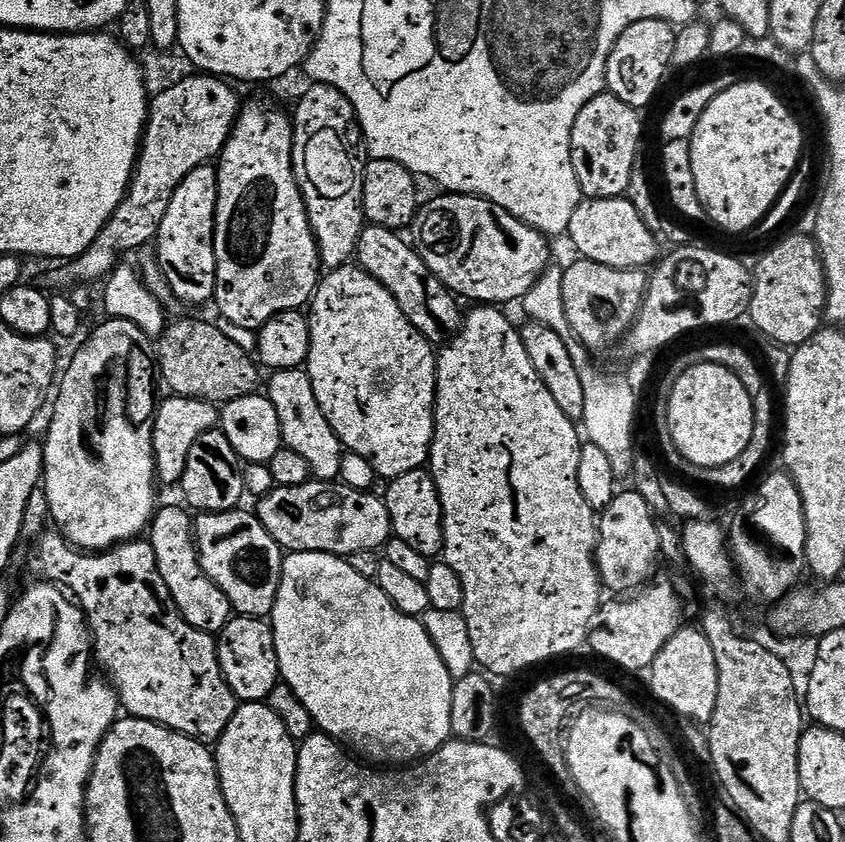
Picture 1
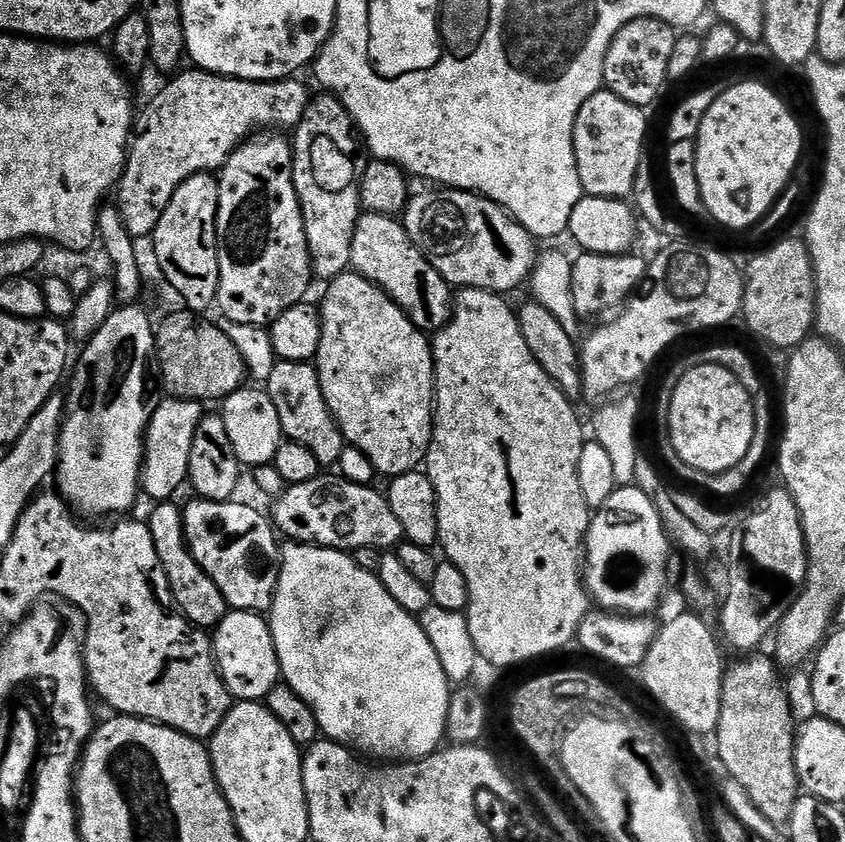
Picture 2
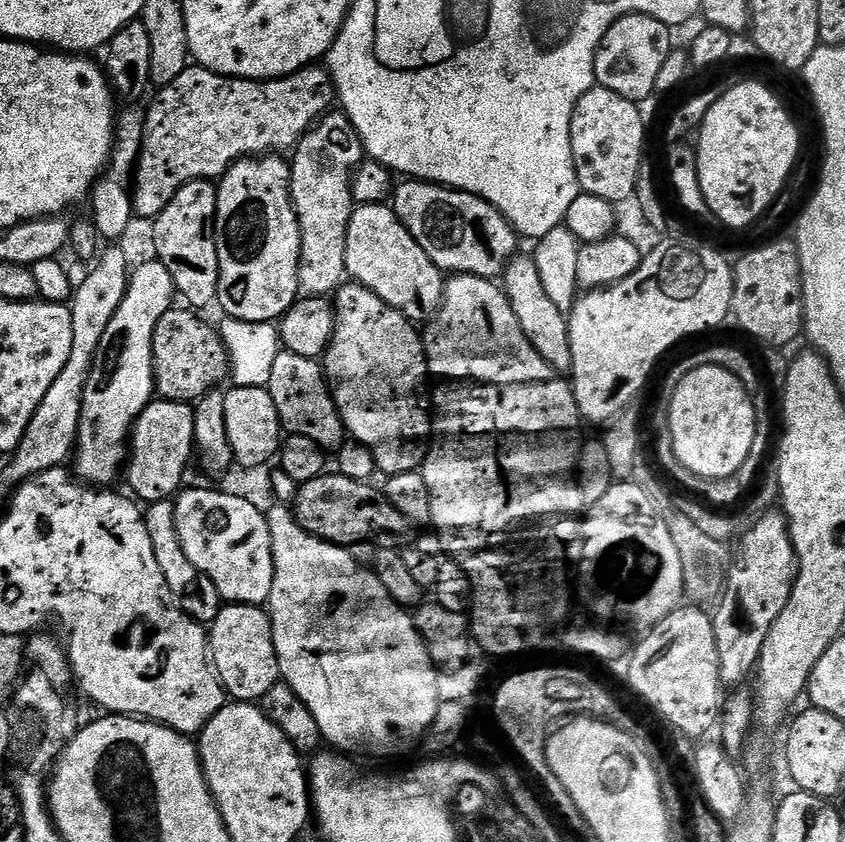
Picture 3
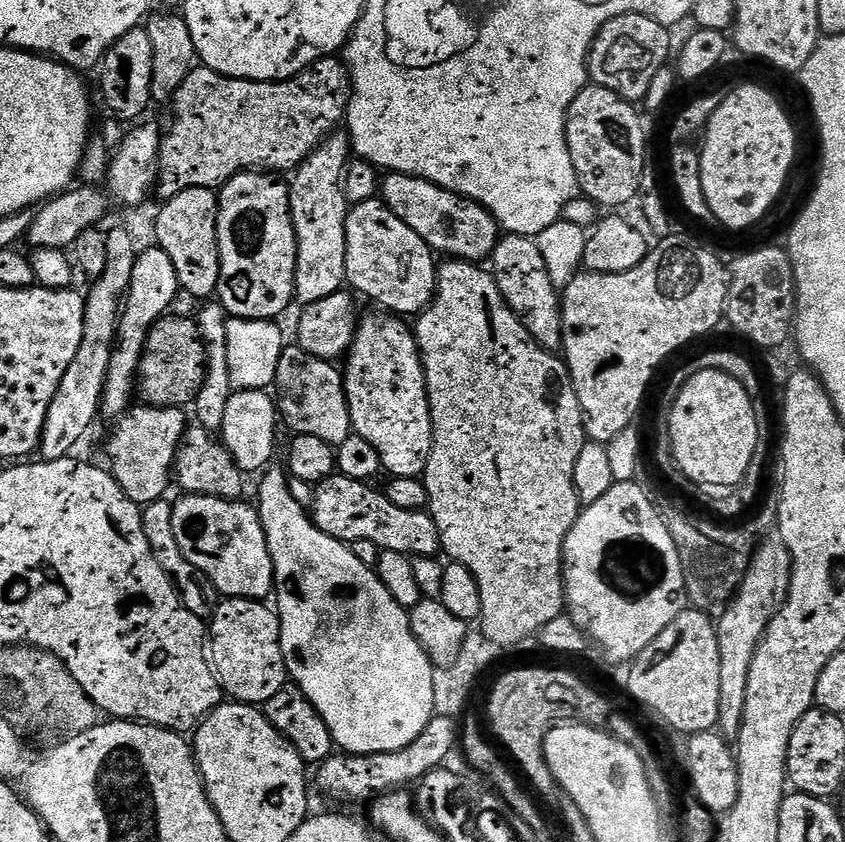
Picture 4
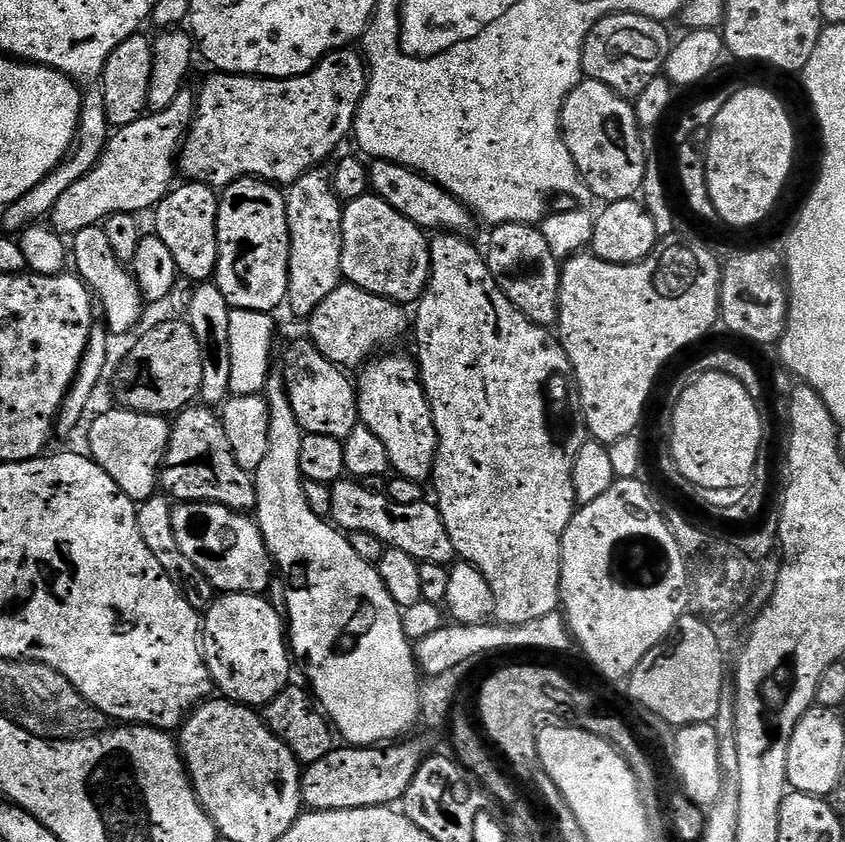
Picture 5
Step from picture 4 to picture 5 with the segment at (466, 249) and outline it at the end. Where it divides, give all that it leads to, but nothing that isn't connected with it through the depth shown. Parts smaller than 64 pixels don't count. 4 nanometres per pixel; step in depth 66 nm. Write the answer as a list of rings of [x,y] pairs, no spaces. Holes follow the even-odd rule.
[[[372,160],[368,169],[368,182],[375,195],[390,202],[390,206],[394,206],[398,214],[410,218],[410,222],[422,229],[440,228],[436,230],[444,234],[468,234],[472,228],[474,216],[470,209],[441,184],[421,176],[413,168],[404,168],[389,160]]]

